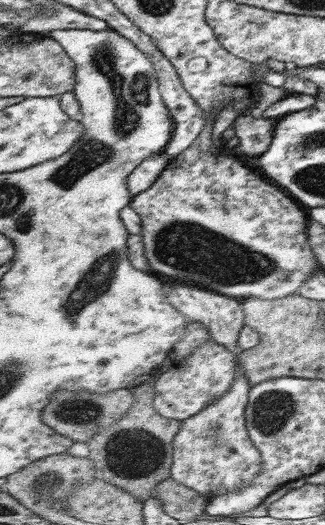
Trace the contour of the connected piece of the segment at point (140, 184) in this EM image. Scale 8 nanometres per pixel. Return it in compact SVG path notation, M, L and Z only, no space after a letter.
M155 154L145 159L129 176L127 176L127 188L130 189L131 196L135 196L157 182L159 175L169 166L169 156L167 154Z

